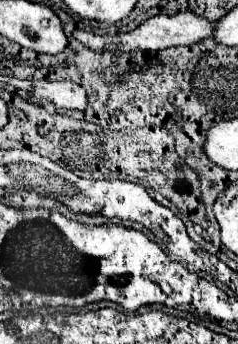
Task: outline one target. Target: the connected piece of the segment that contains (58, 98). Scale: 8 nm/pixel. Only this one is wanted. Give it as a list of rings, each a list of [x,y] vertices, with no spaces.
[[[32,82],[30,86],[30,96],[50,100],[58,108],[84,112],[88,106],[86,92],[76,82]]]

